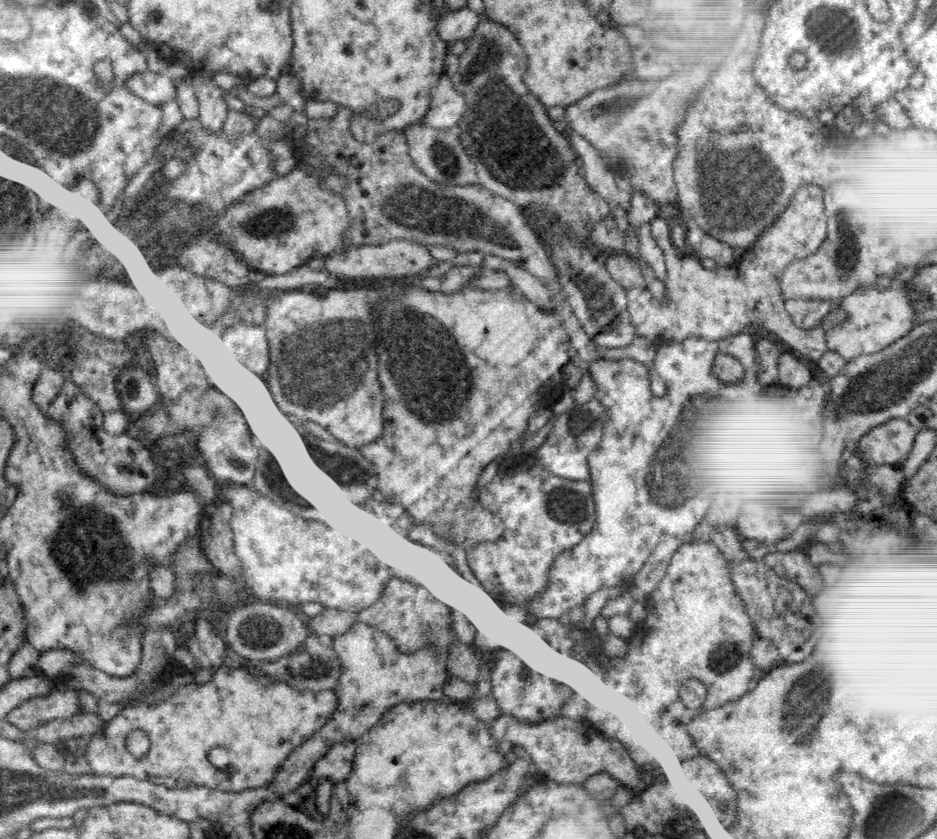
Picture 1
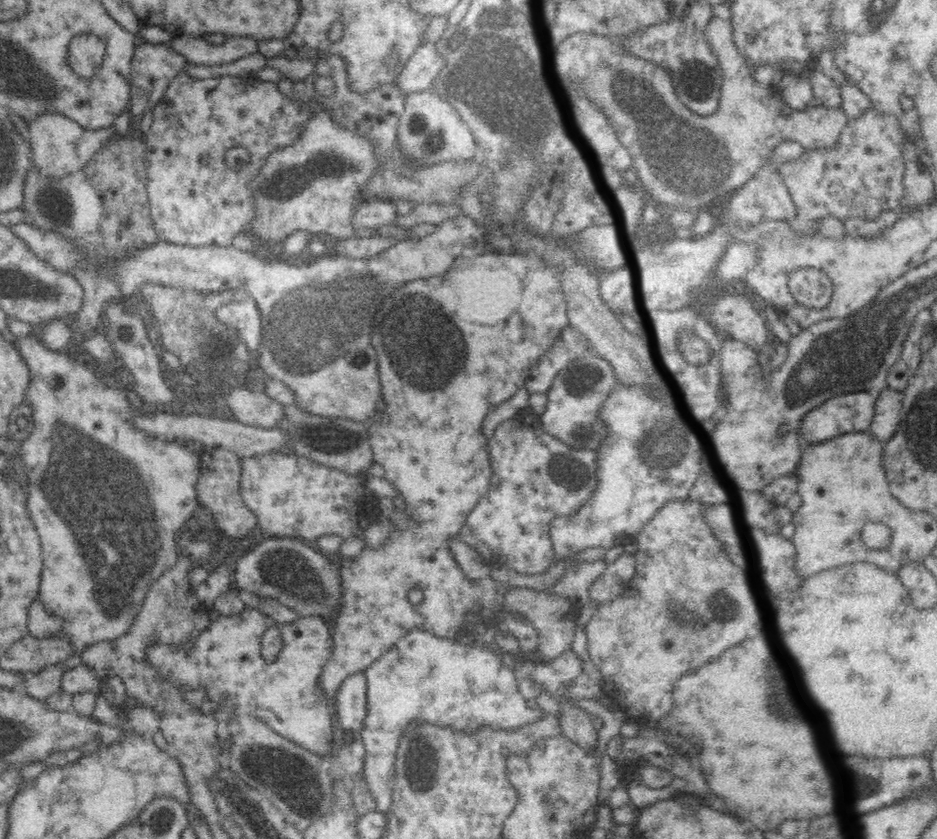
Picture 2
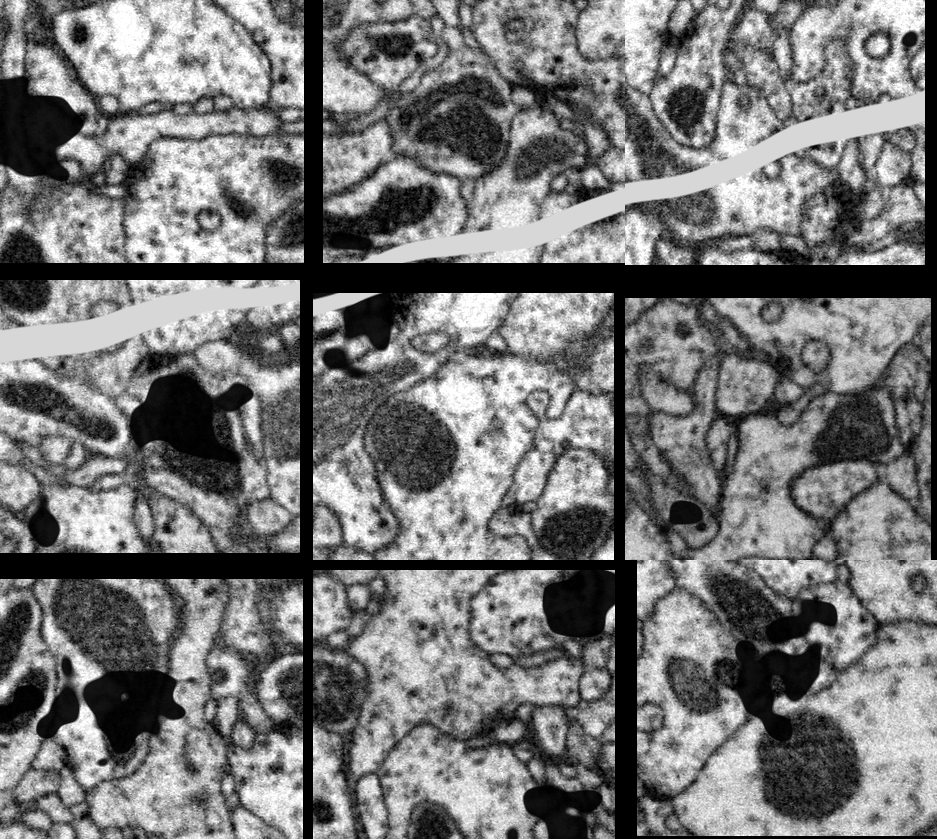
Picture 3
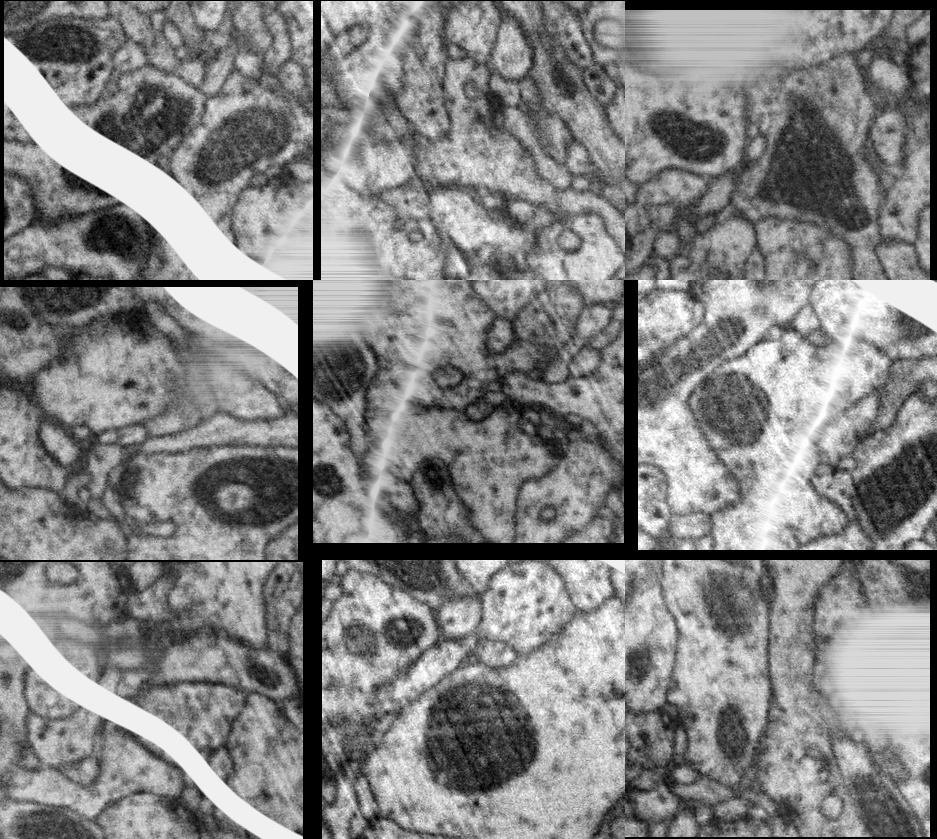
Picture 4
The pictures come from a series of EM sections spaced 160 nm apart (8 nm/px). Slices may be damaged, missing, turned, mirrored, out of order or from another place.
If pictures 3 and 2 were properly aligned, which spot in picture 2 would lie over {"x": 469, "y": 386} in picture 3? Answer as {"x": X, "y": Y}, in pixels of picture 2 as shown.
{"x": 493, "y": 285}

